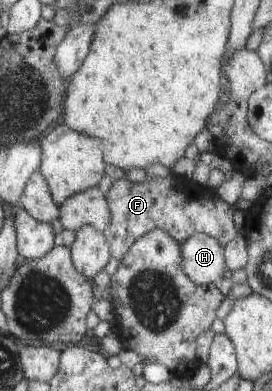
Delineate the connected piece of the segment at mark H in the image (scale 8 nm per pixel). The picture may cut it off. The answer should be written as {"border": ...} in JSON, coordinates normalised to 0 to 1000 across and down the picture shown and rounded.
{"border":[[[721,596],[665,621],[676,688],[750,734],[809,716],[831,693],[827,629],[772,601]]]}

